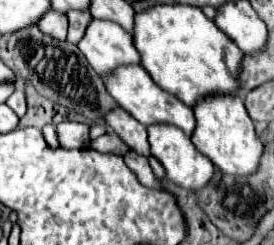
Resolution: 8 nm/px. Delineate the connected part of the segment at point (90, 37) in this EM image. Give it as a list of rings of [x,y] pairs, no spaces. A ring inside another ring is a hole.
[[[92,20],[84,38],[78,42],[78,48],[102,78],[112,74],[118,66],[140,64],[134,36],[114,22]]]

